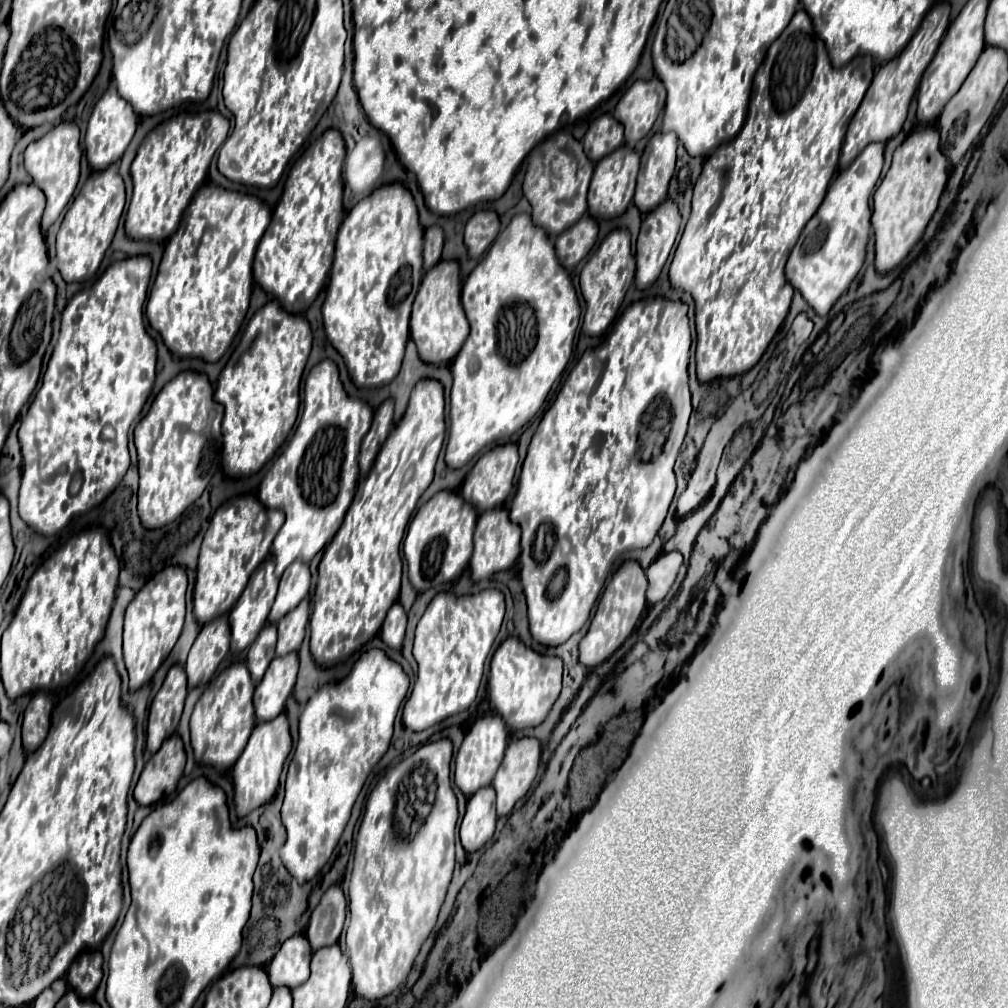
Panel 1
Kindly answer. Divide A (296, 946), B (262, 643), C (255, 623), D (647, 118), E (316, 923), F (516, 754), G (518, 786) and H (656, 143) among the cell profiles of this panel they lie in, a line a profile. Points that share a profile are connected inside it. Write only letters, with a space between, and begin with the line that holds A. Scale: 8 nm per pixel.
A
B
C
D
E
F G
H

